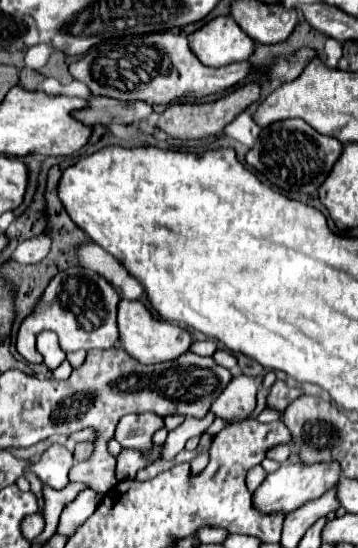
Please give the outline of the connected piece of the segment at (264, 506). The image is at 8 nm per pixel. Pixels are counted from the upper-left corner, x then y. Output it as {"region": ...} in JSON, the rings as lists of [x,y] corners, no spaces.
{"region":[[[320,461],[320,463],[312,463],[312,465],[284,463],[284,465],[280,465],[278,471],[270,473],[264,479],[264,483],[258,487],[258,491],[254,493],[254,505],[264,513],[272,513],[272,511],[292,513],[300,505],[322,497],[338,481],[340,481],[340,465],[338,465],[338,461]]]}

